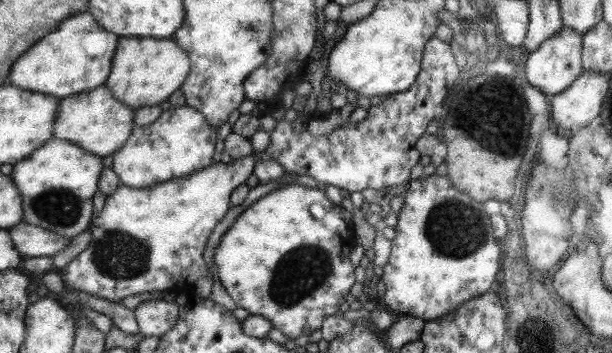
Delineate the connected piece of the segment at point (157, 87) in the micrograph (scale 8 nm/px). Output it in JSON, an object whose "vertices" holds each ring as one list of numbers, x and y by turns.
{"vertices":[[123,36,118,37,110,76,103,85,119,102,134,109,159,105,181,88,191,68,189,55,171,38]]}

